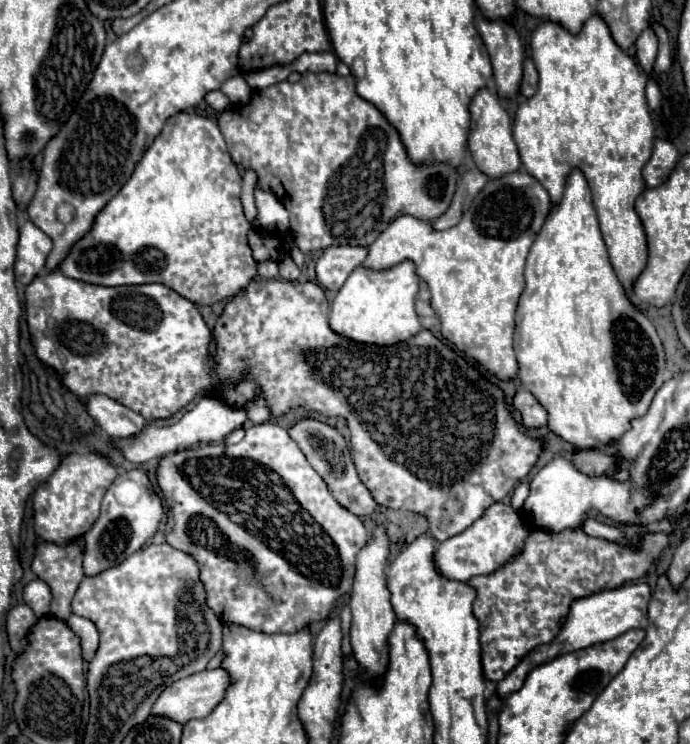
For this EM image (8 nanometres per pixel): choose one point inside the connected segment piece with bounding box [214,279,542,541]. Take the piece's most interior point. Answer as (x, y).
(428, 433)

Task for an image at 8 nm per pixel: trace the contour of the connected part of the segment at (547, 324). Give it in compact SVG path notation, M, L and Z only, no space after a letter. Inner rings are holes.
M574 171L568 175L568 183L566 183L562 201L552 207L550 217L546 219L542 231L538 233L538 239L534 241L534 245L530 249L530 255L526 261L526 289L518 301L518 311L516 311L514 351L516 351L518 365L520 365L520 381L522 381L524 389L530 391L538 399L538 403L548 411L548 429L578 449L604 449L612 441L618 441L630 429L632 419L646 415L646 411L654 399L654 393L666 381L666 355L664 355L660 337L656 335L656 329L648 321L648 317L642 311L634 309L634 305L624 297L624 289L618 283L616 273L614 273L608 253L606 253L606 245L604 245L600 227L598 227L596 211L592 207L592 195L590 195L588 183L580 171Z

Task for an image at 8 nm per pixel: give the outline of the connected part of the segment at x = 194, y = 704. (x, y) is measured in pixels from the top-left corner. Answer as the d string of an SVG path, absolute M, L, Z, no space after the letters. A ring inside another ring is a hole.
M222 667L204 669L200 673L188 675L184 679L174 681L170 687L166 687L166 691L162 691L162 695L158 697L158 701L152 707L152 715L164 715L164 717L170 717L178 723L188 723L190 719L206 717L224 699L226 687L230 687L230 673Z

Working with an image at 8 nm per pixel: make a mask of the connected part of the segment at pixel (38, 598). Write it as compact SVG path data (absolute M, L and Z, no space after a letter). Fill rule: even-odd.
M34 579L24 587L24 601L32 607L36 617L44 617L50 613L52 603L52 591L42 579Z

